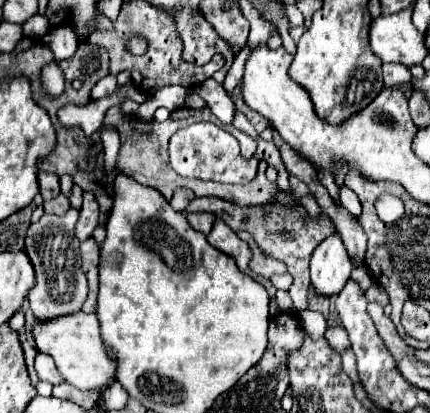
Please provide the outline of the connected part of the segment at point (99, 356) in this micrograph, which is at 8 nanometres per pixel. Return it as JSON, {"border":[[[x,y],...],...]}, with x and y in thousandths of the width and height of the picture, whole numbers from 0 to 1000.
{"border":[[[158,760],[112,780],[84,780],[79,818],[93,852],[126,867],[130,891],[149,920],[186,944],[251,944],[270,925],[270,872],[256,867],[233,809],[233,780],[223,760]]]}

